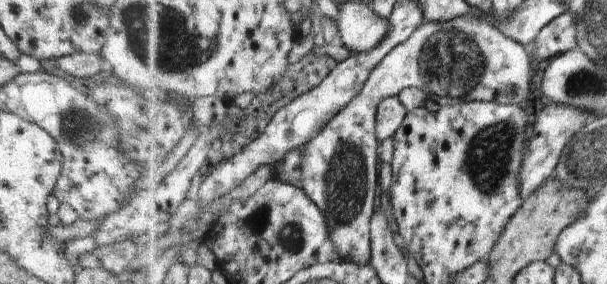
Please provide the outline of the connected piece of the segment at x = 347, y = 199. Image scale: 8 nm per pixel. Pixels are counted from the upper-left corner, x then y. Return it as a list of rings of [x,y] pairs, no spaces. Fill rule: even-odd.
[[[465,16],[452,19],[451,21],[444,21],[443,23],[436,21],[422,20],[420,27],[416,32],[399,47],[396,47],[388,57],[386,57],[376,68],[363,91],[352,102],[343,108],[324,128],[323,131],[314,137],[310,143],[305,145],[305,164],[304,175],[302,175],[299,185],[313,198],[318,208],[324,210],[325,215],[328,217],[329,230],[331,232],[331,239],[337,245],[338,252],[341,252],[343,257],[348,261],[352,261],[360,266],[371,264],[373,259],[373,216],[377,214],[377,206],[380,197],[380,146],[381,142],[378,140],[377,126],[378,126],[378,113],[382,102],[390,97],[399,97],[406,88],[418,87],[427,92],[428,97],[434,101],[440,102],[443,106],[460,104],[463,100],[474,101],[492,101],[500,104],[517,105],[519,102],[530,102],[532,97],[532,77],[533,72],[533,57],[530,54],[530,47],[523,45],[517,40],[507,37],[492,21],[488,21],[485,17]]]

